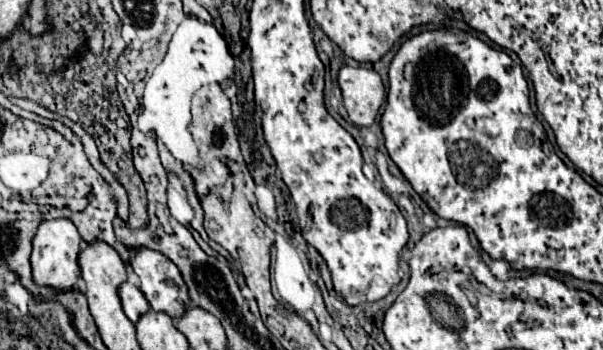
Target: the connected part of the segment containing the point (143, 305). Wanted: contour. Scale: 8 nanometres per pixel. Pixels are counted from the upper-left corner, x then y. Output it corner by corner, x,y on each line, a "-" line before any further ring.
125,281
121,287
119,287
119,297
121,297
121,303
123,303
123,311
125,315
137,323
137,319
141,319
141,315
149,313
149,301
145,299
145,295
133,287
129,281

